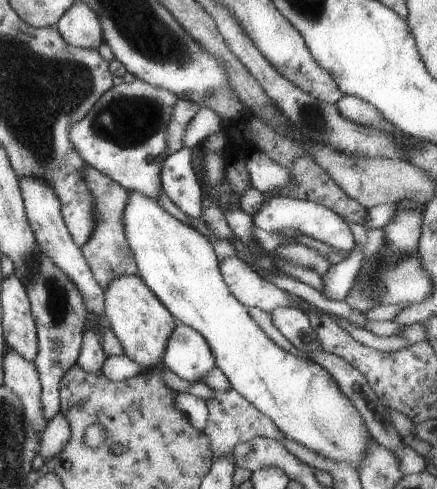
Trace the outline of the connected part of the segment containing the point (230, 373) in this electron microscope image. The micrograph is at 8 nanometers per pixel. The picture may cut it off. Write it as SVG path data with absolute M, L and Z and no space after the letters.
M129 190L121 215L121 228L135 260L136 274L167 308L167 312L173 315L177 323L189 325L204 336L211 350L211 356L215 358L215 366L223 372L231 389L243 396L263 416L267 416L271 424L279 428L279 432L283 432L288 439L309 448L323 460L349 464L357 472L361 454L365 452L367 442L371 438L359 412L349 402L349 398L339 390L329 373L319 368L313 361L303 360L279 348L267 338L266 334L263 334L261 327L257 326L247 314L248 307L243 306L225 286L219 274L215 252L208 238L201 236L183 222L175 220L161 208L157 200L151 200L139 192L129 192Z

